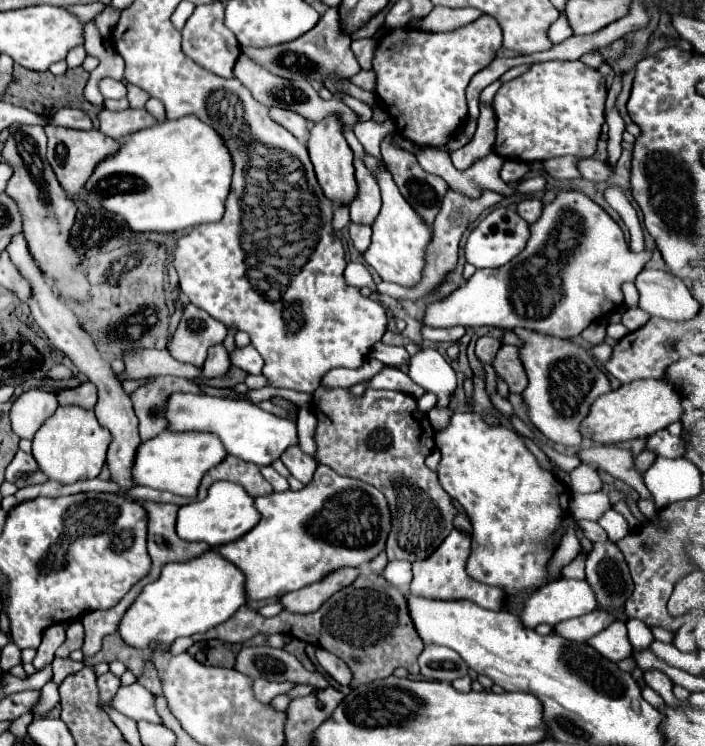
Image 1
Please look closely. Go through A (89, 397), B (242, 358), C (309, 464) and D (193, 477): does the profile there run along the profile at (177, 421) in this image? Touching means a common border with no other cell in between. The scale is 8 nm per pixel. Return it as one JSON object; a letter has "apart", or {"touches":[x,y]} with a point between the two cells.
{"A":"apart","B":"apart","C":{"touches":[286,448]},"D":{"touches":[201,432]}}

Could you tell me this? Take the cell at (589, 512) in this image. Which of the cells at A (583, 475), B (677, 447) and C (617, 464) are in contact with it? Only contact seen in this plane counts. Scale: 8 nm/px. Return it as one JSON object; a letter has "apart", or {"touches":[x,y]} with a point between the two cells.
{"A":{"touches":[585,493]},"B":"apart","C":"apart"}

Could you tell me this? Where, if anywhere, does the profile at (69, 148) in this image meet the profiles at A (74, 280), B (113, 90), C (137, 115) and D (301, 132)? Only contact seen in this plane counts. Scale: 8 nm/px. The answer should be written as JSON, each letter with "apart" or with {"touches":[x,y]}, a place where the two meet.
{"A":{"touches":[52,168]},"B":"apart","C":{"touches":[107,136]},"D":"apart"}

